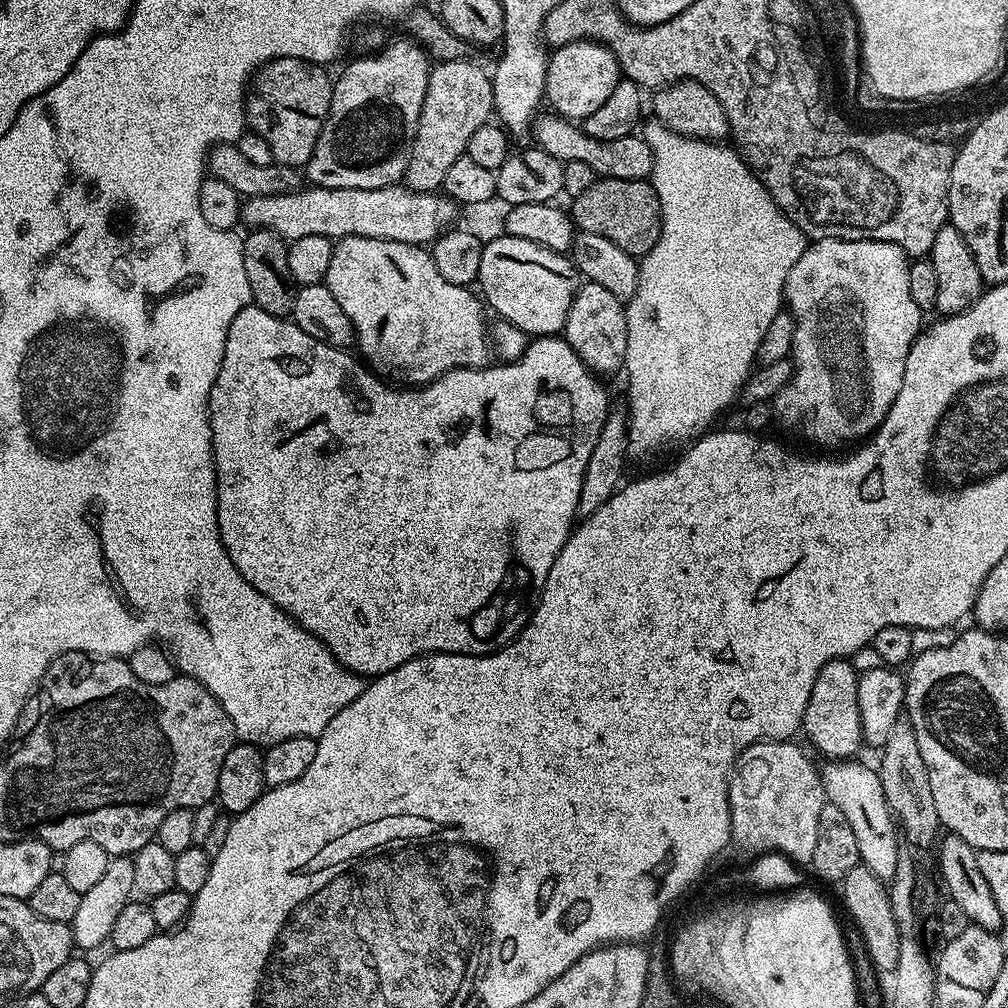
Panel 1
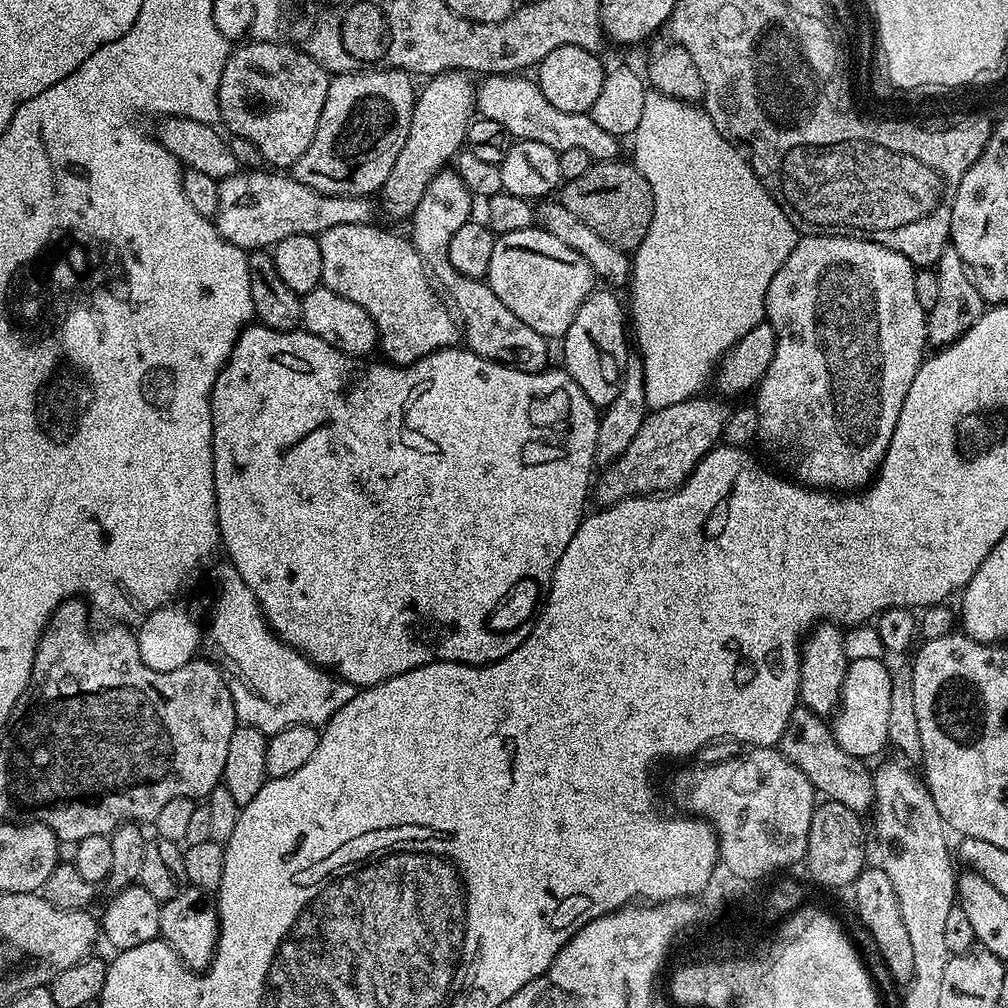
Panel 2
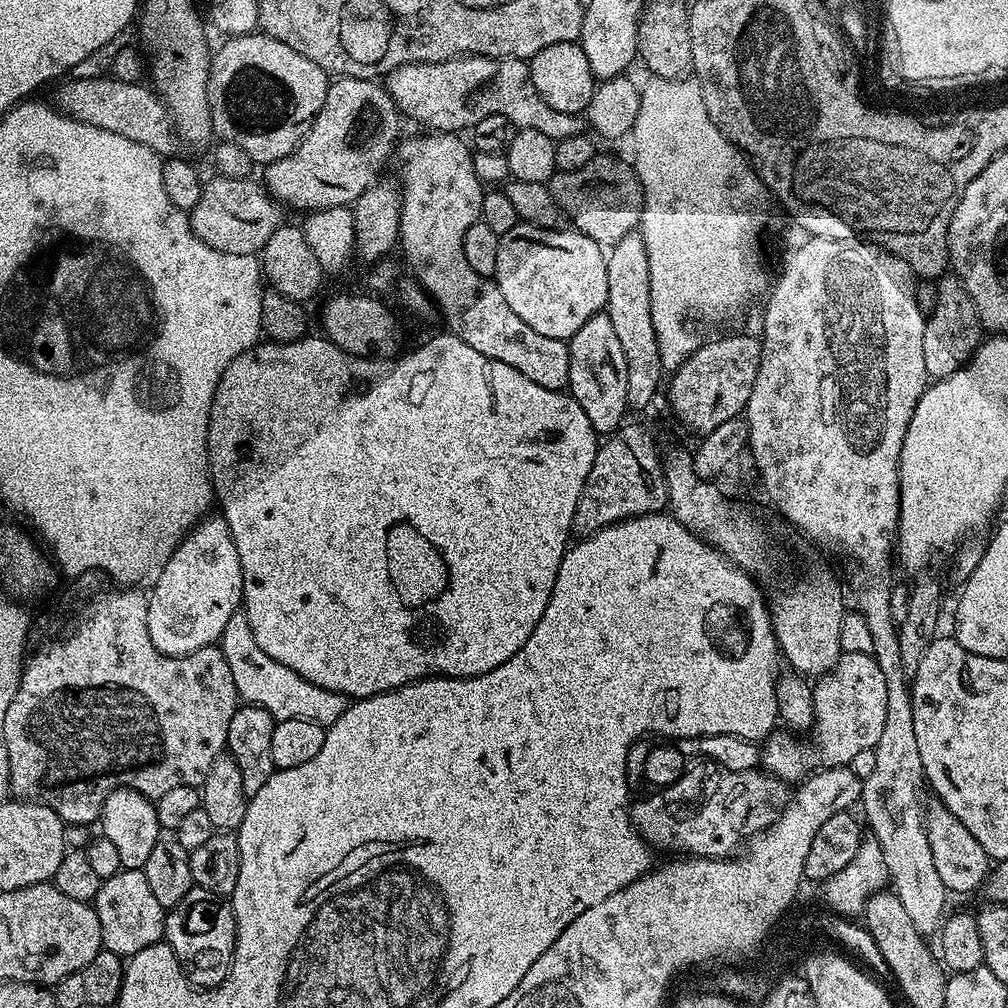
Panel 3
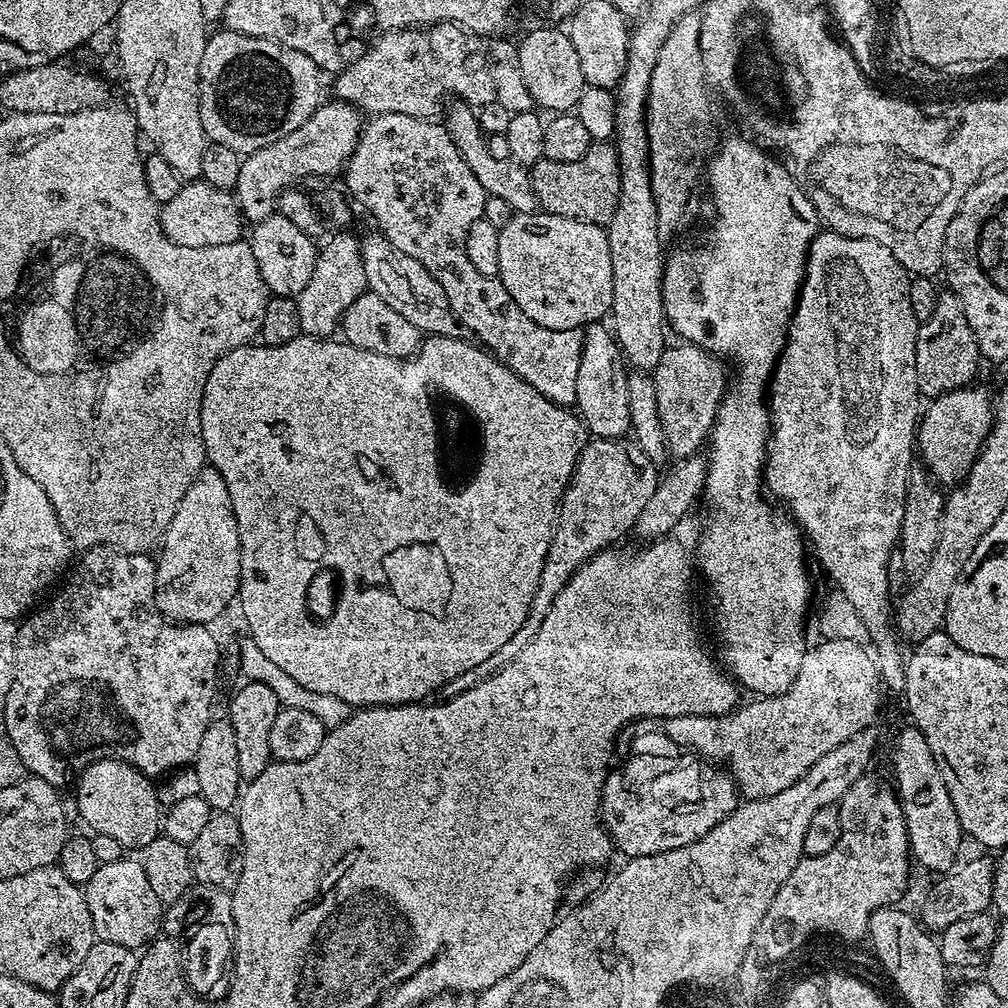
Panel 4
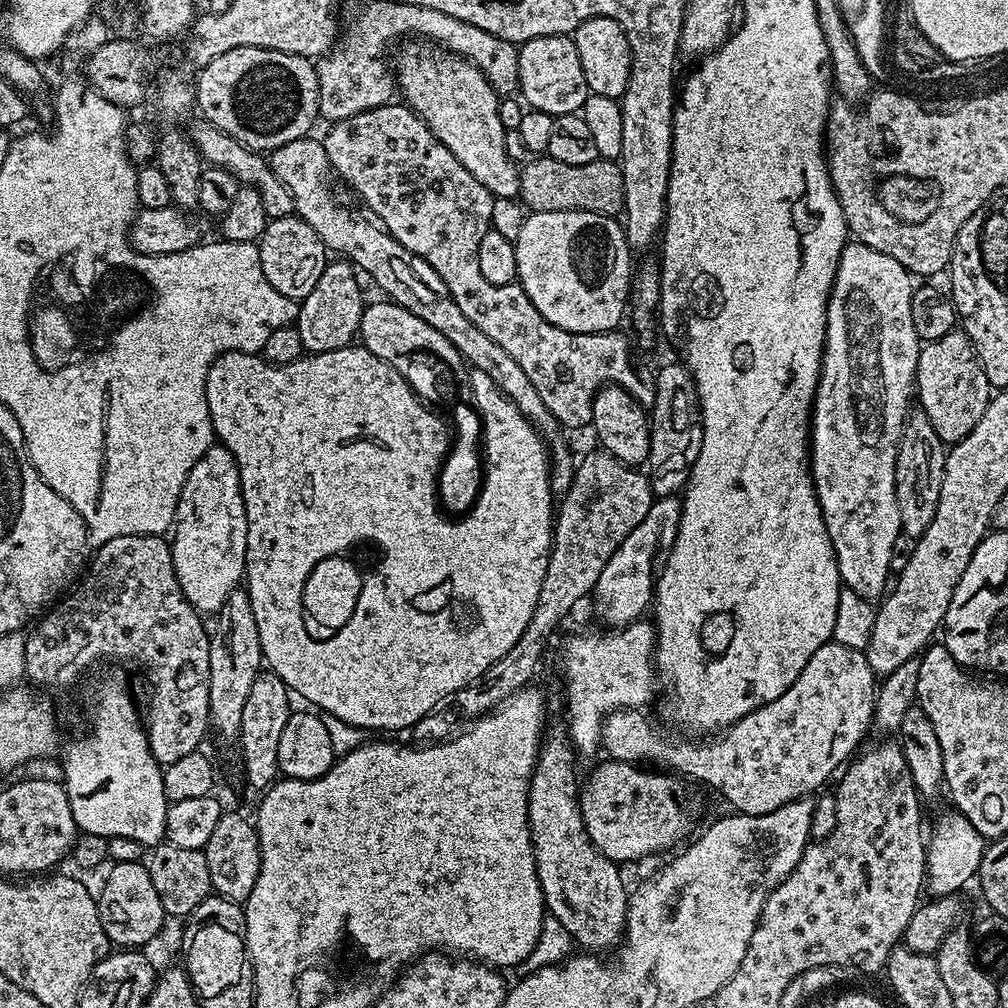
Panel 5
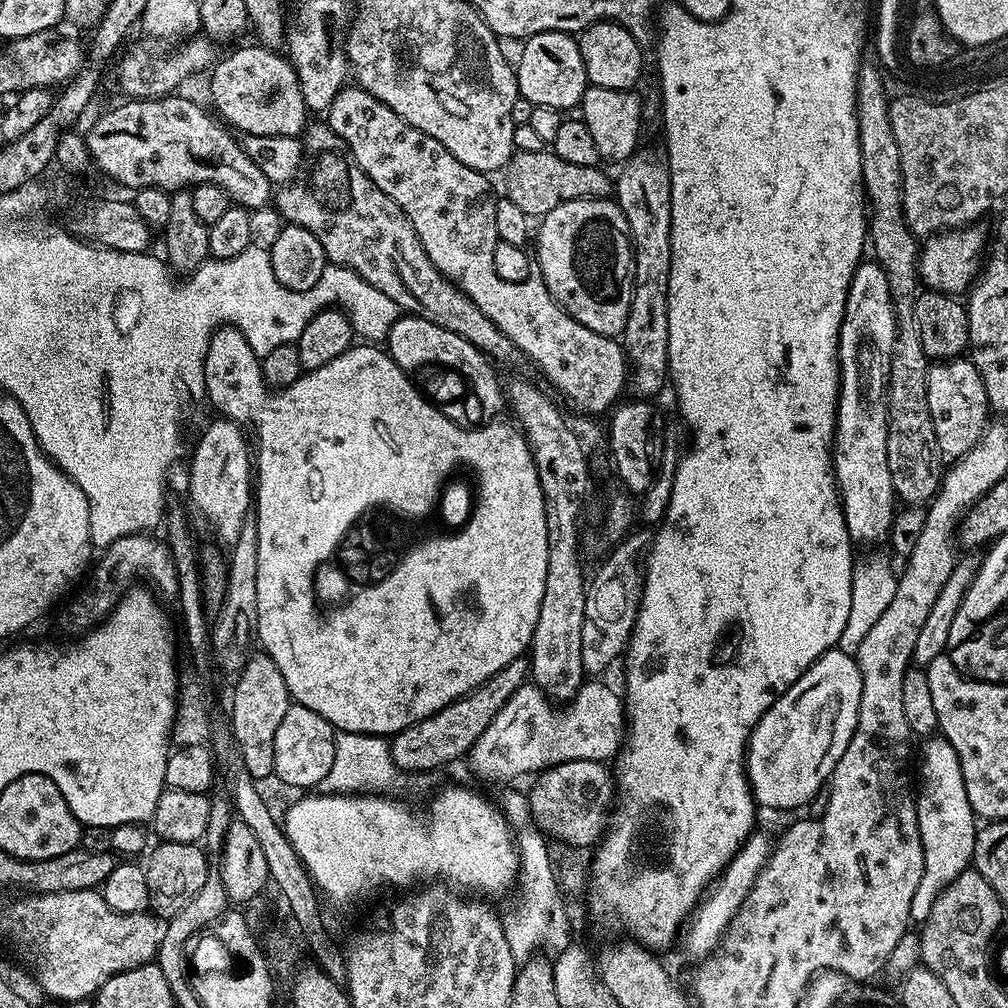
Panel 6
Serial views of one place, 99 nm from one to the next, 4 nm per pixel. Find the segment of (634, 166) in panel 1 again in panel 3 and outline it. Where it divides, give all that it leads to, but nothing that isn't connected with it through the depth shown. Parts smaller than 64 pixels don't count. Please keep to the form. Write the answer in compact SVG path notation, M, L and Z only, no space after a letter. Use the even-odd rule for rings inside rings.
M461 54L452 60L445 60L443 64L407 64L388 73L386 87L392 100L405 117L417 120L425 124L425 129L435 130L437 133L451 132L463 133L471 130L482 118L490 118L490 114L502 114L515 124L517 129L529 128L530 130L542 130L546 138L561 140L570 138L574 134L584 132L586 120L583 115L571 116L562 110L554 110L554 106L546 106L546 102L534 90L534 82L530 78L528 64L522 60L492 60L489 56L469 56Z

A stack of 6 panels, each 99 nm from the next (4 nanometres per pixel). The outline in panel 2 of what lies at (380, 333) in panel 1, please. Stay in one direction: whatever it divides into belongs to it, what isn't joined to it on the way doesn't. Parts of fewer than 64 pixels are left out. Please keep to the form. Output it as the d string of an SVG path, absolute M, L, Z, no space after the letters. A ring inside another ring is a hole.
M369 222L354 226L330 226L330 230L320 233L321 285L334 290L334 294L342 294L342 298L350 302L358 302L358 306L362 306L362 310L370 314L376 327L379 351L384 351L388 355L385 357L397 366L413 364L440 348L453 347L458 340L458 320L434 287L424 259L407 235L399 236L396 232L387 232L386 229L375 228L374 225L375 223Z

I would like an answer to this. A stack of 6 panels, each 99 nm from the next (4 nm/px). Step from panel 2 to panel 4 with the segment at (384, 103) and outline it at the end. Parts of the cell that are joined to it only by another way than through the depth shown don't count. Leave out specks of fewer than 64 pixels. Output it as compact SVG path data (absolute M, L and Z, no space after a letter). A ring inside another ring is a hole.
M329 99L321 103L310 114L310 118L294 134L286 134L282 142L266 146L266 150L249 152L240 161L238 182L234 189L236 204L240 215L249 225L255 226L270 218L280 202L280 195L286 190L295 189L303 180L312 180L317 176L324 180L327 176L339 177L348 167L362 133L362 113L353 104L342 100Z

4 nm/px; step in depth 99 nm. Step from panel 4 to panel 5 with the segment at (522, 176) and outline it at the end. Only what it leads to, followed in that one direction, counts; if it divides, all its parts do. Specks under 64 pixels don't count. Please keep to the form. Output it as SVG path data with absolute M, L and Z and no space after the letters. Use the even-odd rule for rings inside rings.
M420 38L409 39L405 44L408 45L401 50L396 64L394 60L394 79L399 95L404 95L403 103L424 119L434 138L438 138L438 142L446 146L493 197L519 197L520 168L506 154L506 129L500 117L501 97L483 70L462 56L439 56L431 43Z

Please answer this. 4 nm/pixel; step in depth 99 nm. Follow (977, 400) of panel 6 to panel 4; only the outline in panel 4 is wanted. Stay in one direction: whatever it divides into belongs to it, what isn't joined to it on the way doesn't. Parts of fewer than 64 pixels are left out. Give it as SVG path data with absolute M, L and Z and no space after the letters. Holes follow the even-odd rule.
M951 290L940 292L931 319L921 323L916 333L916 369L918 386L924 398L944 397L969 387L982 365L980 347L966 322L966 314L959 296Z

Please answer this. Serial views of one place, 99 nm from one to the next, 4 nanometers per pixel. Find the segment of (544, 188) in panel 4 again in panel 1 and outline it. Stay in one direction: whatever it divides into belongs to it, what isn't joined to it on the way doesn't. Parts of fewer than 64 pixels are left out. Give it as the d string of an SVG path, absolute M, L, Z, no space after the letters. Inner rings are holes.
M598 178L590 190L582 190L582 194L575 196L571 204L572 223L579 231L602 234L602 238L610 238L614 246L626 250L626 254L643 258L658 242L660 203L648 180Z

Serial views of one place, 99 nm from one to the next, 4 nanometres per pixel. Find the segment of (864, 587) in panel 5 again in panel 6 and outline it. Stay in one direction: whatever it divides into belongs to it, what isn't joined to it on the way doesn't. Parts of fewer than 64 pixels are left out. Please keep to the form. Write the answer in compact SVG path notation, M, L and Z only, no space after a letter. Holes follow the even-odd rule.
M861 262L856 267L854 278L848 287L848 297L844 307L844 317L840 327L840 397L836 403L836 432L832 435L832 472L836 476L836 489L840 492L840 505L844 511L844 521L848 527L850 538L857 545L876 544L889 535L891 530L894 507L897 503L896 491L890 478L890 462L886 462L886 434L888 433L888 375L890 374L890 362L892 361L892 351L896 341L896 306L890 294L890 286L886 280L886 274L881 270L879 264L875 262Z

